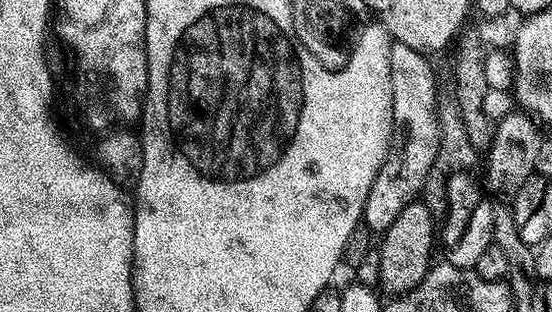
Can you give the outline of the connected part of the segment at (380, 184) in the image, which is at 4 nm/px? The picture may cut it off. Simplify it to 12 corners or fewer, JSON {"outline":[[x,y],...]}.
{"outline":[[391,44],[393,138],[367,191],[380,235],[422,196],[439,151],[428,56]]}

